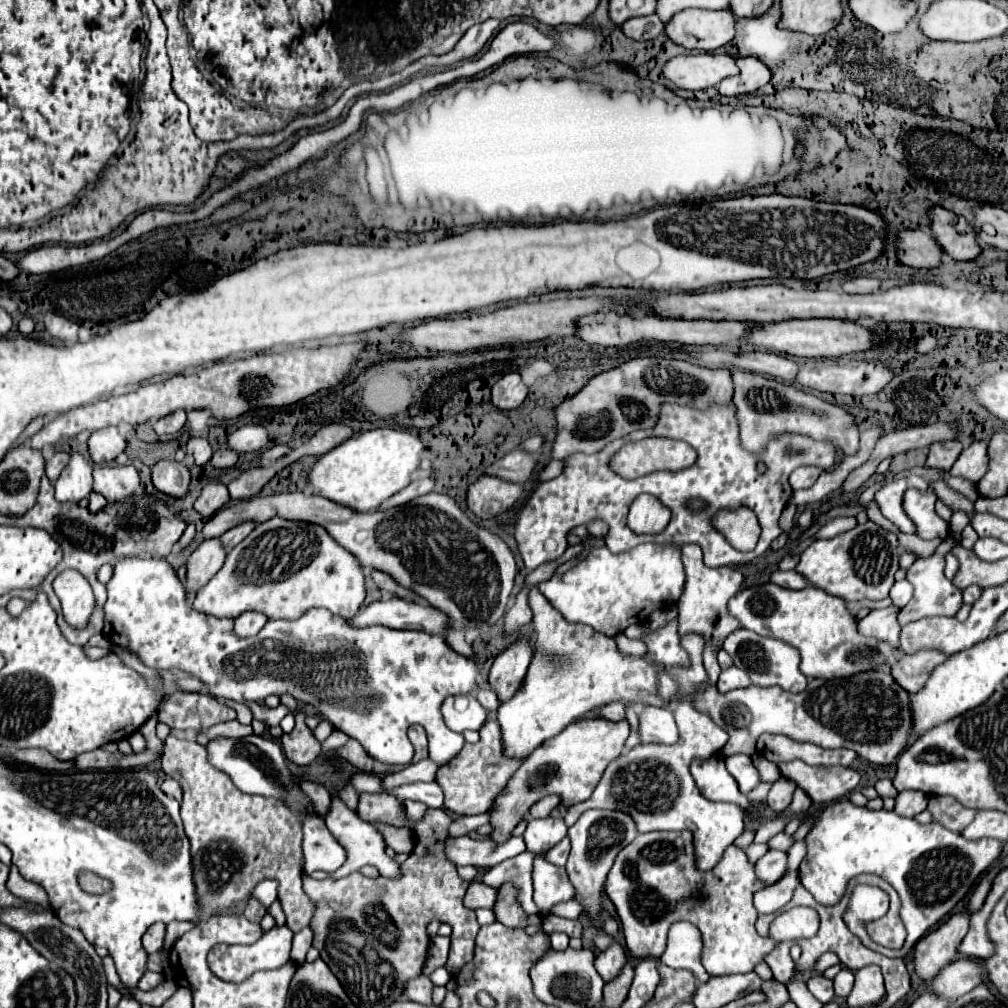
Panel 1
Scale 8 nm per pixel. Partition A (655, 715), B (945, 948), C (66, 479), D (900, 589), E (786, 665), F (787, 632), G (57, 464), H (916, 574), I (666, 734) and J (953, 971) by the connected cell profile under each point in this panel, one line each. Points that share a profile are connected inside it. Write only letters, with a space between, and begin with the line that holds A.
A I
B
C
D
E
F
G
H
J

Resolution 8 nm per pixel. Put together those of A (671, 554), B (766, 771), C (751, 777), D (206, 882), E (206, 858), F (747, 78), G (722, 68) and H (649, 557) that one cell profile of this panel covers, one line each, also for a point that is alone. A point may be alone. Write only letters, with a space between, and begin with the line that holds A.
A H
B
C
D E
F
G

